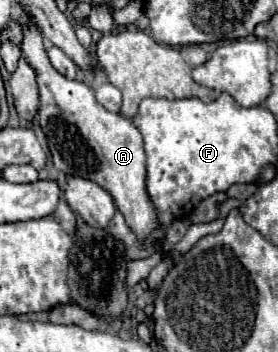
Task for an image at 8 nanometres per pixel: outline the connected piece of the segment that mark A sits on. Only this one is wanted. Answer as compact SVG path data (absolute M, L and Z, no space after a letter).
M30 23L30 29L24 33L20 47L26 61L38 73L40 127L48 137L54 167L66 175L90 179L102 185L102 189L112 195L114 205L124 215L138 241L146 241L156 229L160 229L160 225L158 211L146 193L146 155L142 135L130 119L122 117L120 113L106 111L96 101L94 91L88 85L66 79L50 65L44 35L34 23Z

